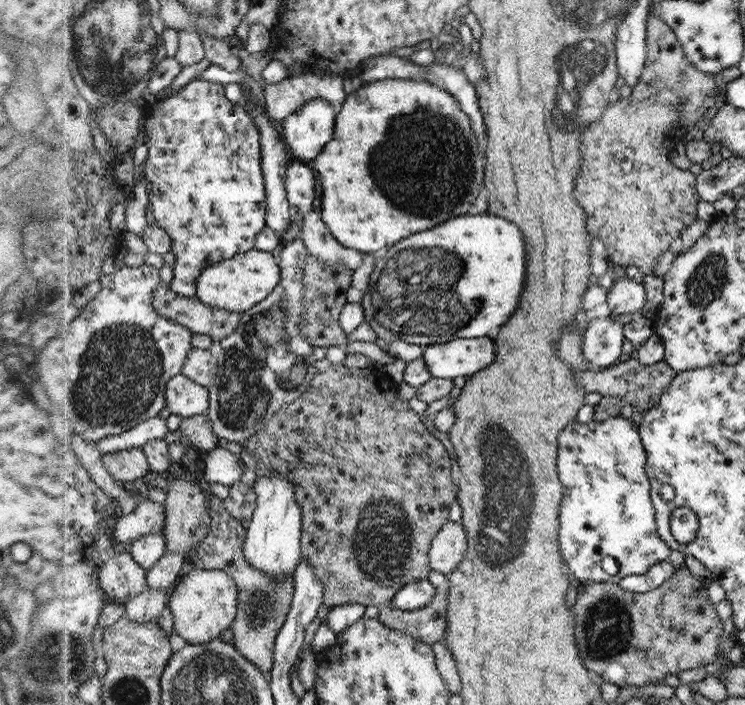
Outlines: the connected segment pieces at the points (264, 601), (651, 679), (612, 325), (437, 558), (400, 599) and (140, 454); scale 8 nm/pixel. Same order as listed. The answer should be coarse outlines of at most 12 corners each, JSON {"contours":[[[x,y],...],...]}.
{"contours":[[[209,491],[206,569],[235,576],[234,645],[257,668],[275,668],[296,580],[276,580],[246,553],[251,522]],[[710,579],[580,585],[591,673],[662,684],[714,663],[725,634]],[[609,316],[588,322],[583,356],[591,370],[625,356],[624,324]],[[449,520],[433,539],[431,569],[447,575],[466,556],[466,531]],[[428,579],[408,583],[391,606],[410,612],[426,608],[438,588]],[[142,447],[106,454],[122,483],[149,480],[151,461]]]}

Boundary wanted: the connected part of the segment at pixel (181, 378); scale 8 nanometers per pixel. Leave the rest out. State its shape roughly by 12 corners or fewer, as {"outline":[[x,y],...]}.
{"outline":[[186,373],[168,384],[169,410],[208,413],[211,390]]}

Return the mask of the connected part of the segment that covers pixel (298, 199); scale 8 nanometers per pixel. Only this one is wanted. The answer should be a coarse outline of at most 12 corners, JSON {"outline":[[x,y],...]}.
{"outline":[[295,159],[286,176],[288,200],[307,215],[316,200],[316,176]]}

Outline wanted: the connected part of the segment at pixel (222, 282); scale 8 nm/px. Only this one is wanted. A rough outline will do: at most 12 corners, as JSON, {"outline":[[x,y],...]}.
{"outline":[[254,249],[204,269],[199,294],[245,313],[282,282],[278,252]]}

